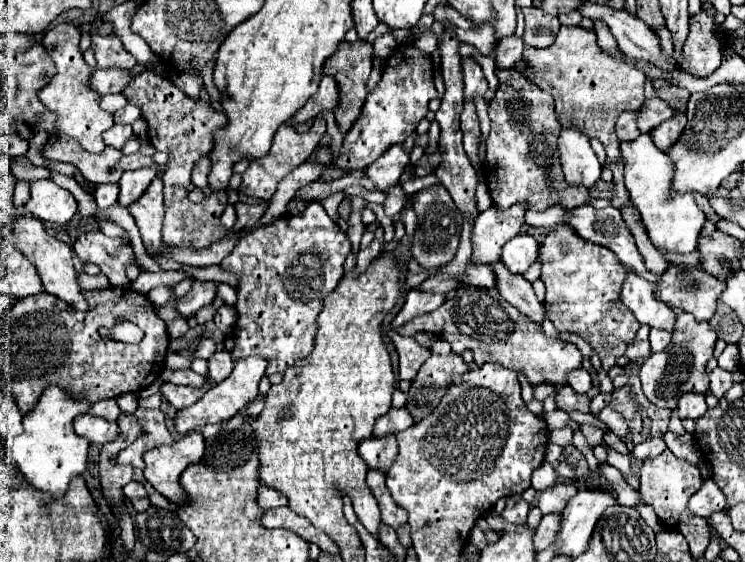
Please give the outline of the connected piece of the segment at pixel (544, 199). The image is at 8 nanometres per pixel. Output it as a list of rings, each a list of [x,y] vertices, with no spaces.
[[[495,70],[499,78],[499,90],[489,102],[491,134],[487,138],[487,160],[485,176],[491,190],[493,204],[499,208],[509,208],[517,202],[527,202],[529,208],[545,210],[559,204],[563,210],[573,210],[583,204],[595,208],[607,208],[609,200],[589,200],[589,192],[583,186],[571,186],[565,182],[559,154],[557,136],[561,126],[555,116],[555,104],[549,92],[525,80],[515,70]]]

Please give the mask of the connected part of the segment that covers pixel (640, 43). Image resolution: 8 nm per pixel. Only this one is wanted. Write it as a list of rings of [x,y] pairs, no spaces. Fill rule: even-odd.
[[[591,2],[583,4],[579,12],[591,20],[605,20],[625,56],[643,60],[667,72],[673,72],[677,68],[675,62],[663,56],[657,34],[635,14],[627,10],[613,10],[609,6],[599,6]]]

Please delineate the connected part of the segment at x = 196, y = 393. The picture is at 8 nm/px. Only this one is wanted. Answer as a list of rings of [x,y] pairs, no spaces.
[[[211,378],[205,380],[205,384],[203,384],[201,390],[199,390],[199,388],[191,388],[191,386],[163,384],[163,386],[161,386],[161,394],[163,394],[177,410],[181,410],[181,408],[187,408],[187,406],[195,404],[207,390],[211,390],[211,386],[215,386],[215,380],[211,380]]]

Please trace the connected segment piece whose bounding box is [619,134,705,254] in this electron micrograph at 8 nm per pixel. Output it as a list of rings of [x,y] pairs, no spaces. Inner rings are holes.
[[[641,134],[633,142],[619,144],[623,166],[625,166],[625,186],[631,194],[631,202],[641,214],[643,224],[647,226],[647,234],[657,248],[687,254],[697,246],[697,236],[705,222],[703,212],[695,204],[693,194],[675,194],[671,196],[671,180],[673,180],[673,160],[661,152],[649,134]],[[669,170],[669,172],[667,172]]]

